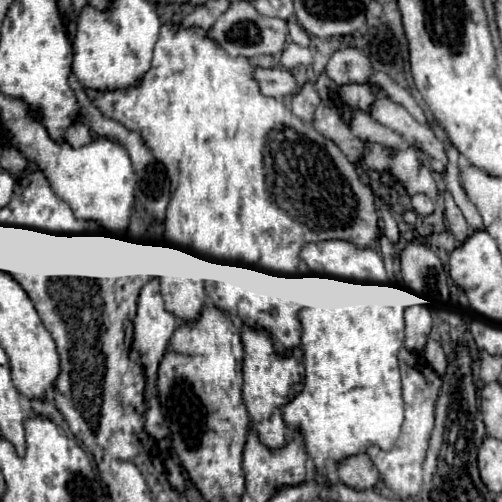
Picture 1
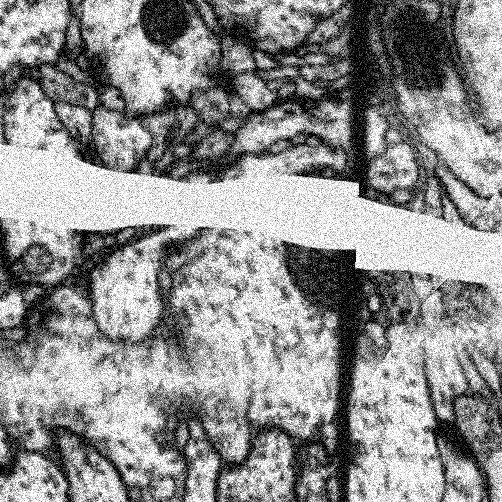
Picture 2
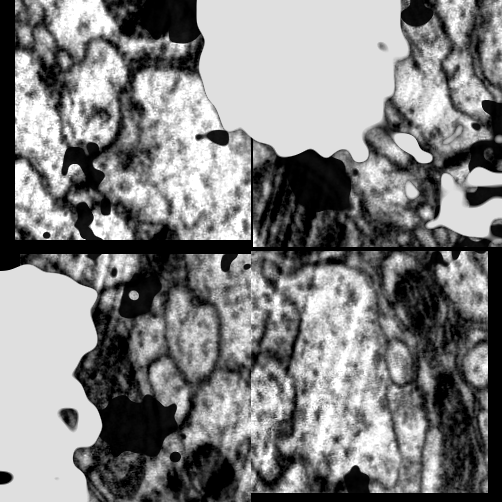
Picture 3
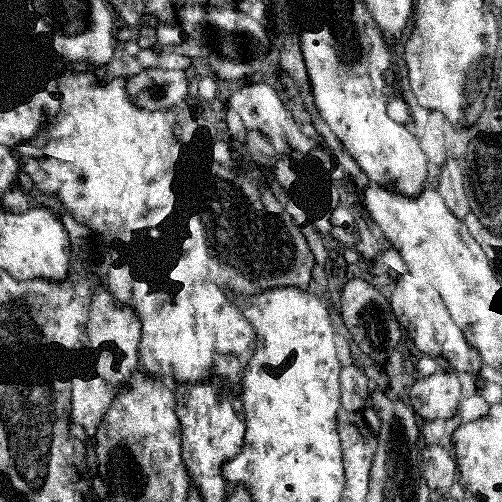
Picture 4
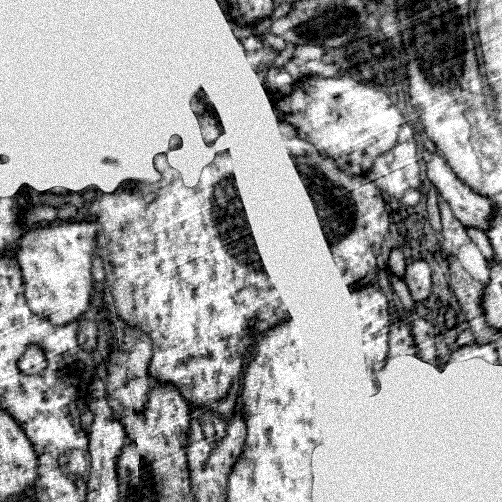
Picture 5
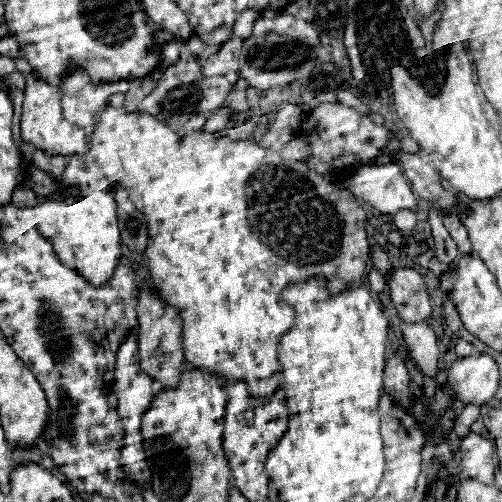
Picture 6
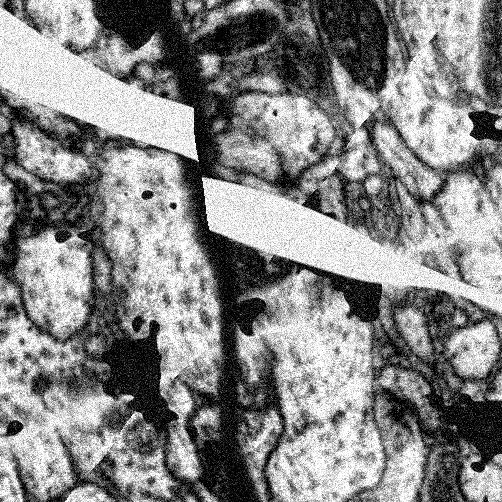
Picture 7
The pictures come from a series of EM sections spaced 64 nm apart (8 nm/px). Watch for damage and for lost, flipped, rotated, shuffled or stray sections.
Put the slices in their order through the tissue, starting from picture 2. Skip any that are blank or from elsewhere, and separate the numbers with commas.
2, 5, 7, 6, 1, 4, 3

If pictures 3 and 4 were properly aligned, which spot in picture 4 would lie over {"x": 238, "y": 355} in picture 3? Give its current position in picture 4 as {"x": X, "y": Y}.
{"x": 157, "y": 351}

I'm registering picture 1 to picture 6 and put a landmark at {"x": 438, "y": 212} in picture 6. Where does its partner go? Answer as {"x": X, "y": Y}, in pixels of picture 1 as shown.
{"x": 454, "y": 196}

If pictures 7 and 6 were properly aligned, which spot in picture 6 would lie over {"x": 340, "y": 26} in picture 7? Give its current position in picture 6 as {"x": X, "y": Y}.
{"x": 376, "y": 58}

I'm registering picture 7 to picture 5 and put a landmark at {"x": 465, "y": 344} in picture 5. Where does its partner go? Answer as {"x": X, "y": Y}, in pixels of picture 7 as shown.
{"x": 459, "y": 329}

